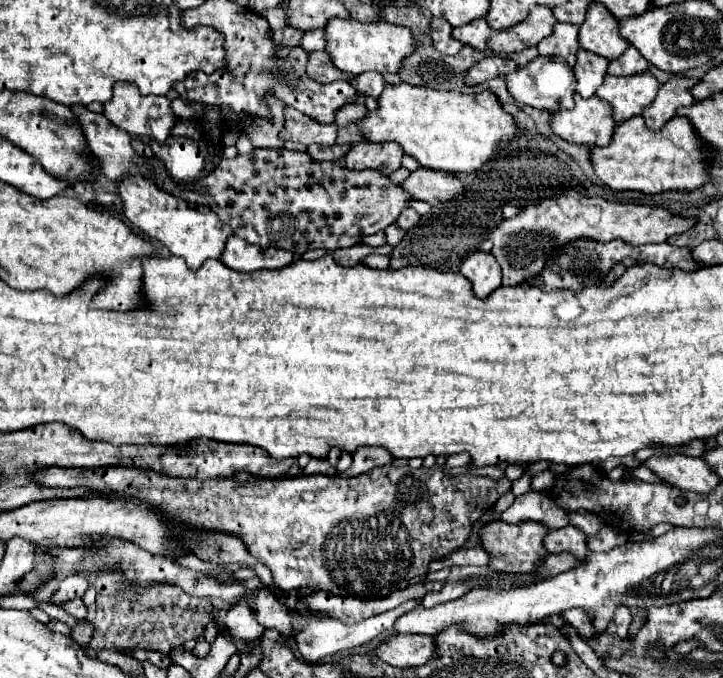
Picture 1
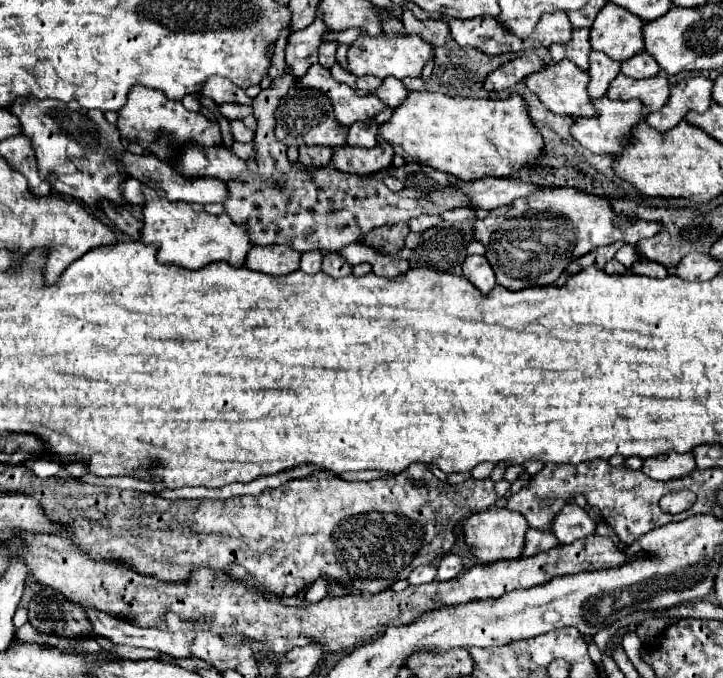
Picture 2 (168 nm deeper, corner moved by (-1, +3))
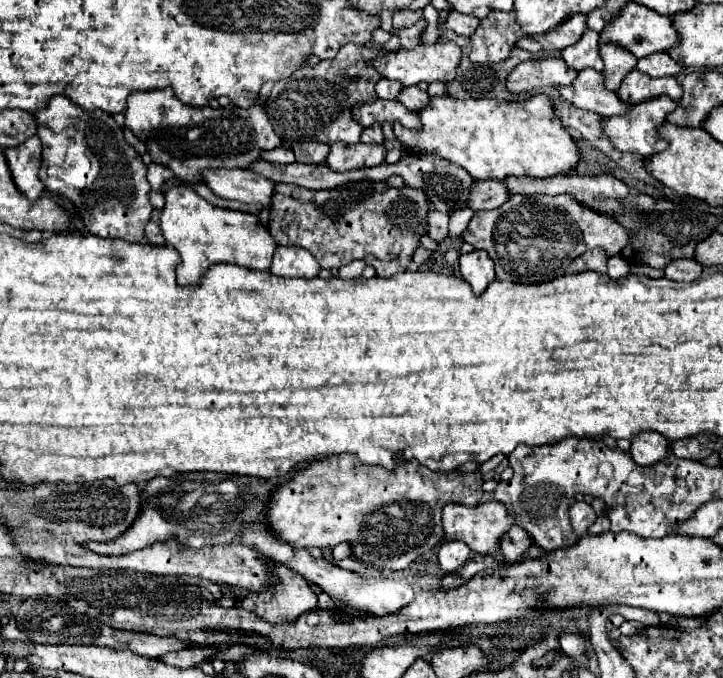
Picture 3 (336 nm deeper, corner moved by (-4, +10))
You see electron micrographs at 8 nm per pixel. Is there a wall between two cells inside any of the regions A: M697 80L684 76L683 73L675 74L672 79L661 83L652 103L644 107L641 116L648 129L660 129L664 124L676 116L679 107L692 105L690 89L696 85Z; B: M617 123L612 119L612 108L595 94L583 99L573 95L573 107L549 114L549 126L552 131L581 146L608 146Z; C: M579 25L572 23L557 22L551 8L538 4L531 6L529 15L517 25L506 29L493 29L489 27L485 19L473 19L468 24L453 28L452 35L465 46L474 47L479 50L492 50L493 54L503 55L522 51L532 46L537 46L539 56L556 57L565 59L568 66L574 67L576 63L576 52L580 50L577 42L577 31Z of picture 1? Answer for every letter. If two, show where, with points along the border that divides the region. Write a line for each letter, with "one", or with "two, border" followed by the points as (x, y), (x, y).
A: one
B: one
C: two, border (557, 22), (552, 27), (551, 32), (536, 45)

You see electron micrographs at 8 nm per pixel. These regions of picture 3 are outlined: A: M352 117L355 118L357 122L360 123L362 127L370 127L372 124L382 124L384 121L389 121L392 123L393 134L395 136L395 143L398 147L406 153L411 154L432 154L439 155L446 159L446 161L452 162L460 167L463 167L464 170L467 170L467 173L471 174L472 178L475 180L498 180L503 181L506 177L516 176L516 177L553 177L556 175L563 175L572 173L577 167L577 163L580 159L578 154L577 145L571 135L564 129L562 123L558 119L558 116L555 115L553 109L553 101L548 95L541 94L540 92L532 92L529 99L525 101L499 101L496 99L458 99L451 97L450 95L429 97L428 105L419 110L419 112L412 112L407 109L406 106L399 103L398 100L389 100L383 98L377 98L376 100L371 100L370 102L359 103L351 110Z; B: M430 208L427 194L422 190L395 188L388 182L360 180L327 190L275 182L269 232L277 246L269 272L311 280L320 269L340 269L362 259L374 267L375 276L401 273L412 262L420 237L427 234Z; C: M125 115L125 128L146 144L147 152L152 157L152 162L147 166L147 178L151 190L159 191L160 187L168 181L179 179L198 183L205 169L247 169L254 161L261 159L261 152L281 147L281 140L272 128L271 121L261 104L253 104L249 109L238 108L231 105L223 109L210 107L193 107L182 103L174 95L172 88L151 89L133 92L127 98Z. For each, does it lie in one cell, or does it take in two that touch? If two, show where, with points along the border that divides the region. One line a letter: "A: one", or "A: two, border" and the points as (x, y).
A: two, border (416, 112), (415, 114), (420, 123), (418, 127), (407, 127), (397, 119), (392, 123)
B: two, border (277, 244), (299, 245), (305, 248), (321, 268)
C: two, border (153, 162), (165, 164), (177, 178)

